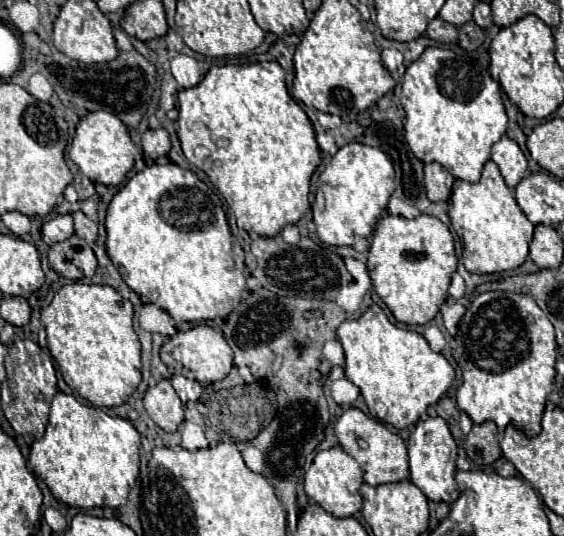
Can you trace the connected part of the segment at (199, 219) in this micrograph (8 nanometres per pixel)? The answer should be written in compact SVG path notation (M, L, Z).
M167 163L167 165L149 165L145 167L143 171L135 173L117 193L115 197L111 199L109 203L109 209L107 209L107 219L105 219L105 227L107 227L107 241L105 241L105 247L107 247L107 255L111 259L111 263L115 265L115 269L123 275L125 283L139 295L143 297L145 301L149 303L155 303L159 305L163 311L167 311L177 323L181 321L201 321L201 319L215 319L215 317L227 317L235 305L241 301L241 295L243 295L243 289L245 289L245 255L243 255L243 249L241 245L237 243L237 239L231 235L229 231L229 225L227 225L227 217L225 217L225 211L221 207L221 199L219 195L207 187L193 171L189 169L181 169L179 165L175 163Z

